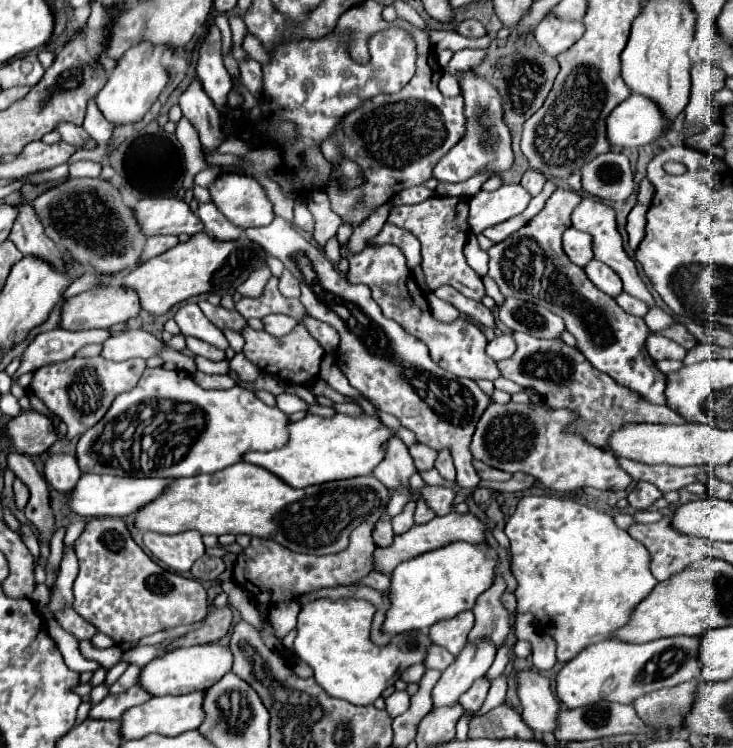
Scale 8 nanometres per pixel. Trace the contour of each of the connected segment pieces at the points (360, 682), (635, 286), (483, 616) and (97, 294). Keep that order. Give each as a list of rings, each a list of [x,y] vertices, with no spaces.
[[[319,598],[301,606],[297,616],[297,638],[293,652],[299,660],[307,662],[315,672],[315,682],[331,696],[347,700],[351,704],[373,704],[381,692],[395,682],[395,676],[401,668],[409,668],[415,662],[421,662],[425,648],[429,646],[429,636],[423,632],[405,632],[393,636],[389,646],[379,648],[369,640],[371,618],[375,606],[367,600],[357,598]]]
[[[583,198],[583,200],[581,200],[581,204],[575,208],[575,212],[573,212],[571,220],[573,220],[573,228],[577,228],[577,230],[581,230],[581,232],[589,232],[589,234],[593,236],[593,244],[595,244],[595,258],[597,258],[597,260],[601,260],[601,262],[605,262],[607,266],[611,266],[611,268],[619,274],[619,278],[623,280],[623,290],[625,290],[627,294],[637,296],[639,300],[643,300],[649,308],[655,308],[657,304],[655,304],[655,300],[653,300],[651,292],[647,290],[645,282],[641,280],[641,276],[639,276],[639,272],[637,272],[635,262],[633,262],[633,260],[625,254],[625,250],[623,250],[623,240],[621,240],[621,234],[617,232],[617,224],[615,224],[615,212],[613,212],[613,208],[605,206],[605,204],[603,204],[603,202],[599,202],[599,200],[593,200],[593,198]]]
[[[495,574],[493,586],[487,592],[483,592],[477,598],[475,606],[473,606],[475,626],[471,630],[469,640],[477,640],[481,636],[489,636],[491,640],[495,640],[497,648],[505,642],[505,636],[511,630],[509,610],[501,602],[501,594],[505,590],[507,590],[507,584],[505,584],[503,576],[501,574]]]
[[[107,286],[107,288],[97,288],[97,290],[89,290],[89,292],[81,292],[69,300],[63,302],[61,306],[61,320],[59,320],[59,328],[63,330],[91,330],[91,328],[109,328],[113,324],[125,322],[133,316],[137,316],[141,310],[139,306],[139,298],[135,292],[129,292],[123,286]]]

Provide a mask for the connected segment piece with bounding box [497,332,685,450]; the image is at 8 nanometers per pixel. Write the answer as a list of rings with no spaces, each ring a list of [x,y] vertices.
[[[523,332],[511,334],[517,352],[509,360],[501,360],[497,366],[501,374],[515,384],[537,392],[549,408],[571,408],[579,414],[577,423],[569,425],[568,430],[583,434],[595,447],[605,450],[607,436],[613,428],[627,422],[665,422],[665,424],[685,424],[685,418],[667,406],[657,406],[643,400],[637,392],[617,384],[611,376],[593,368],[577,348],[567,346],[561,340],[541,340]]]

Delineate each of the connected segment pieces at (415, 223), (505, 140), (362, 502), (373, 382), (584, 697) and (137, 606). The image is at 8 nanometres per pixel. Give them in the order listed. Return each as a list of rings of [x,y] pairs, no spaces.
[[[433,196],[415,206],[393,206],[389,210],[387,222],[409,230],[421,242],[421,270],[425,274],[425,284],[429,286],[431,292],[441,286],[453,286],[467,298],[481,300],[485,296],[481,276],[467,266],[463,256],[463,246],[469,236],[467,218],[469,218],[469,198]]]
[[[475,72],[461,74],[459,86],[461,86],[461,96],[465,98],[467,132],[463,140],[457,146],[453,146],[445,154],[445,158],[441,158],[439,164],[435,166],[433,176],[441,182],[463,182],[483,170],[493,170],[495,174],[501,174],[513,164],[511,136],[503,124],[501,98],[497,96],[497,90],[491,84],[485,84],[485,80],[481,80],[481,76],[477,76]]]
[[[237,462],[215,474],[171,480],[153,504],[145,504],[135,512],[135,526],[141,532],[157,534],[197,530],[215,536],[249,534],[275,538],[293,552],[325,556],[345,550],[349,530],[355,530],[363,518],[375,524],[385,512],[389,496],[389,490],[375,476],[359,476],[297,490],[289,488],[283,480],[277,480],[277,476],[263,468],[249,462]]]
[[[275,216],[269,226],[247,228],[245,234],[251,242],[259,244],[267,254],[279,258],[285,264],[285,268],[289,268],[297,276],[297,280],[301,282],[301,302],[305,304],[309,316],[331,324],[339,332],[341,344],[335,352],[335,358],[337,358],[341,372],[347,376],[349,384],[353,388],[357,388],[377,410],[393,414],[405,428],[415,432],[417,442],[421,442],[433,450],[449,448],[453,454],[455,468],[457,468],[457,484],[461,488],[471,488],[471,490],[477,488],[481,478],[477,476],[477,472],[471,464],[473,456],[469,452],[469,444],[471,444],[471,436],[475,432],[477,420],[481,418],[481,414],[489,406],[489,398],[481,392],[477,382],[469,380],[469,378],[453,376],[451,372],[445,372],[441,366],[437,366],[431,360],[425,344],[421,344],[421,340],[407,336],[407,332],[397,322],[393,322],[381,314],[381,308],[371,298],[371,290],[365,284],[355,286],[355,284],[347,282],[347,278],[343,274],[339,274],[333,268],[333,264],[319,252],[319,248],[315,248],[313,242],[309,242],[301,232],[297,232],[289,220]]]
[[[701,636],[659,638],[647,644],[629,644],[617,638],[603,640],[583,648],[557,674],[557,696],[567,708],[593,704],[597,700],[613,700],[621,704],[633,702],[645,692],[677,686],[701,676],[699,662]]]
[[[89,518],[85,524],[83,536],[75,540],[75,554],[79,558],[79,574],[75,578],[75,602],[73,608],[79,616],[91,622],[99,632],[115,640],[115,644],[137,642],[143,636],[155,634],[163,628],[193,624],[207,616],[209,596],[201,582],[195,578],[185,578],[175,572],[169,572],[155,564],[131,538],[123,520],[117,518]]]

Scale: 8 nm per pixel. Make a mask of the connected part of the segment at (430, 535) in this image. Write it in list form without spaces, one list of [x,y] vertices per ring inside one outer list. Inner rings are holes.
[[[449,512],[447,516],[441,516],[441,518],[437,516],[427,524],[419,524],[419,526],[415,524],[409,532],[401,534],[401,536],[395,536],[395,540],[389,548],[377,548],[375,550],[375,568],[385,572],[385,574],[391,574],[395,570],[395,566],[399,566],[401,562],[411,560],[415,556],[421,556],[425,552],[443,548],[443,546],[453,544],[457,540],[463,540],[463,542],[469,542],[469,544],[483,544],[483,542],[487,542],[487,532],[489,532],[489,526],[481,518],[477,518],[475,514],[471,514],[471,512],[467,512],[467,514]]]

